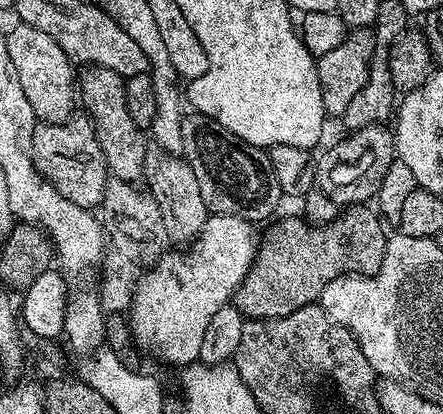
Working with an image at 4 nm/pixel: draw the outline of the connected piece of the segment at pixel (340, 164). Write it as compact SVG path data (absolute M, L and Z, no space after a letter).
M386 124L361 127L346 135L348 137L337 142L328 153L318 154L313 187L309 187L307 196L301 201L308 222L326 223L342 215L343 210L350 205L370 202L370 197L372 200L379 192L385 171L389 171L389 167L397 159L395 135Z

